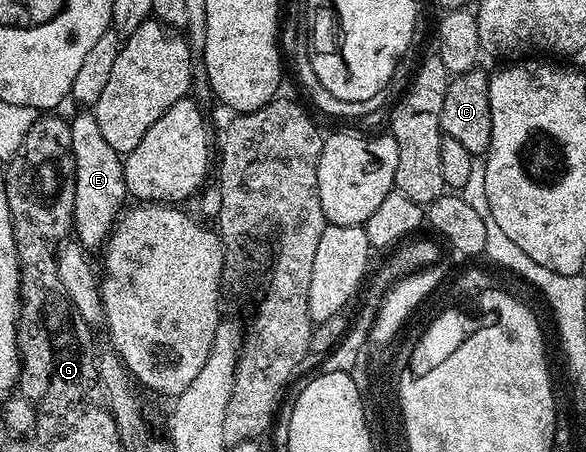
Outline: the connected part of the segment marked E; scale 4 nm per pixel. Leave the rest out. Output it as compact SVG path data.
M81 109L78 112L77 116L69 119L71 153L75 153L75 209L71 231L86 249L101 249L113 231L117 216L126 206L125 164L123 156L107 145L92 110Z

